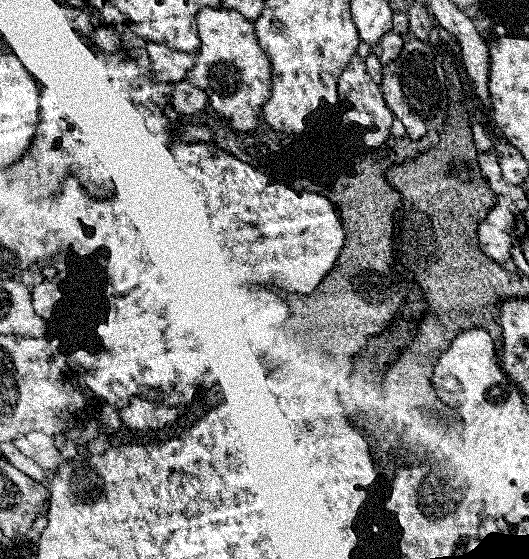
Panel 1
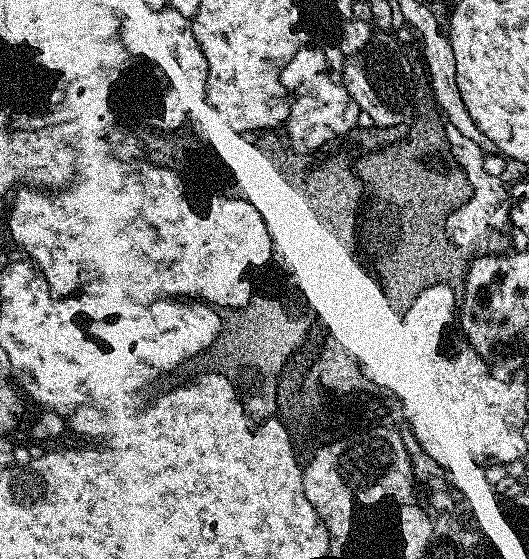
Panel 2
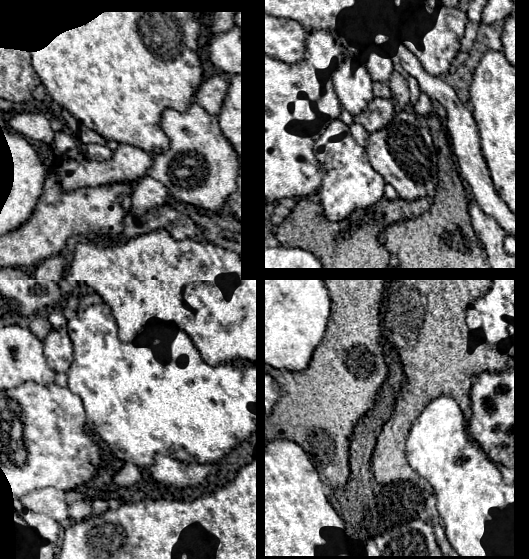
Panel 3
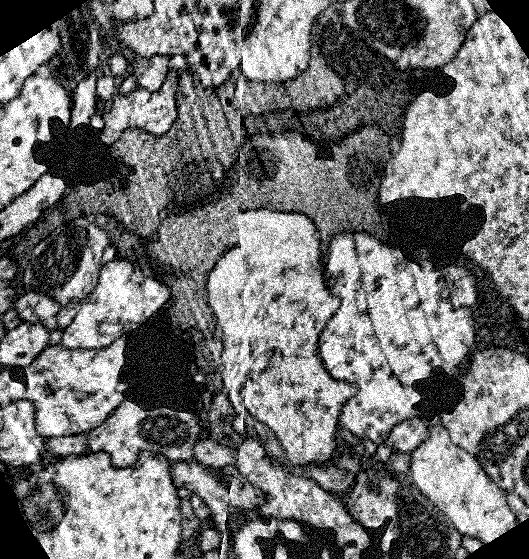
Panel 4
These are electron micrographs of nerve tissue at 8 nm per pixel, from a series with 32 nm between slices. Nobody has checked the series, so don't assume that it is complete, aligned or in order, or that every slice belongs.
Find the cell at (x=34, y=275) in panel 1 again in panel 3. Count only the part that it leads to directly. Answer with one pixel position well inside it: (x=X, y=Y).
(x=40, y=327)

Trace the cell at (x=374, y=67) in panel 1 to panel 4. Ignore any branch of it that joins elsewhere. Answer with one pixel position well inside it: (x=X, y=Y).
(x=67, y=316)

